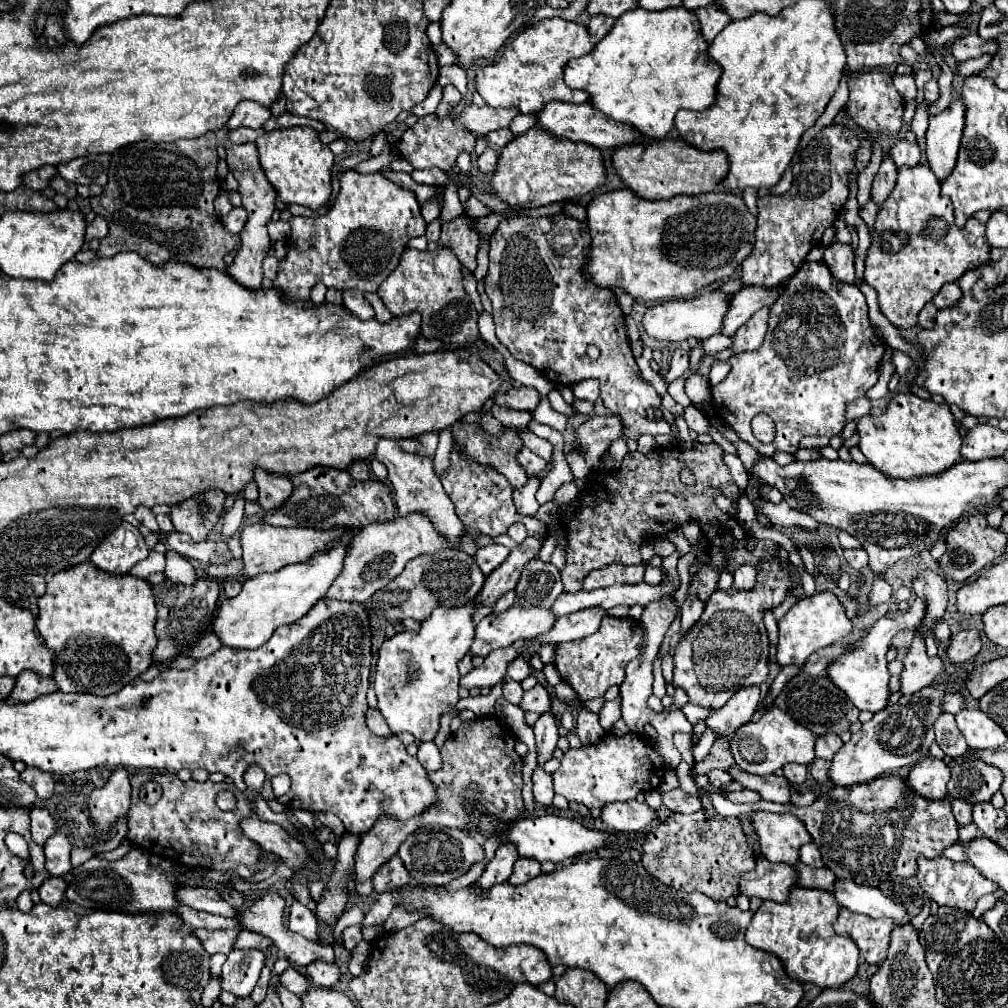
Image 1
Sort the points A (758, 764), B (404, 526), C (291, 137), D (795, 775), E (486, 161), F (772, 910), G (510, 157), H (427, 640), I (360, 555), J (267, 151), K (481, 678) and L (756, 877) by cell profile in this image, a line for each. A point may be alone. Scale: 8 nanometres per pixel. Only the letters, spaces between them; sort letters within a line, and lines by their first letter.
A
B I
C J
D
E
F
G
H
K
L

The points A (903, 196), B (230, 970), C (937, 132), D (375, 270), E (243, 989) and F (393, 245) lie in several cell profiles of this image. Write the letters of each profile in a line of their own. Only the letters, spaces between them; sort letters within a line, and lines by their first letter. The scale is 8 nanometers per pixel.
A
B E
C
D F

